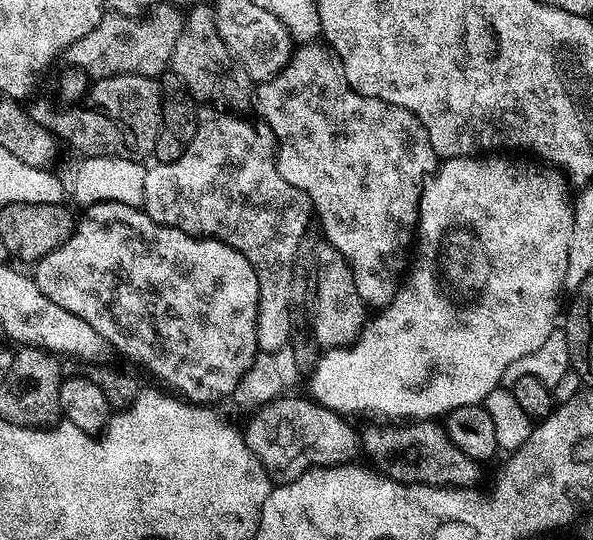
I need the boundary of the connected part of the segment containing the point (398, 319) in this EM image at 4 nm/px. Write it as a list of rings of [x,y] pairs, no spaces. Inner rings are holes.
[[[472,156],[472,157],[469,157],[469,158],[448,158],[448,159],[446,159],[446,161],[444,161],[444,162],[443,162],[443,163],[442,163],[442,165],[440,165],[440,166],[439,166],[439,167],[438,167],[438,169],[436,169],[436,171],[435,171],[435,173],[434,173],[434,174],[432,174],[432,175],[431,175],[431,177],[430,177],[430,178],[428,178],[428,179],[427,179],[427,181],[426,181],[426,182],[424,182],[424,183],[423,183],[423,195],[421,195],[421,196],[420,196],[420,198],[419,198],[419,219],[418,219],[418,221],[417,221],[417,229],[416,229],[416,232],[415,232],[415,236],[414,236],[414,239],[413,239],[413,253],[412,253],[412,254],[411,254],[411,255],[410,255],[410,258],[409,258],[409,265],[408,265],[408,266],[407,266],[407,267],[406,267],[406,270],[405,270],[405,273],[404,273],[404,275],[403,275],[403,277],[402,277],[402,279],[401,279],[401,281],[400,281],[400,284],[399,284],[399,291],[397,291],[397,292],[396,292],[396,294],[395,294],[395,295],[394,295],[394,296],[393,296],[393,300],[392,300],[392,301],[391,301],[391,302],[390,302],[390,304],[389,304],[389,305],[388,305],[388,306],[385,306],[385,307],[382,307],[382,309],[380,309],[380,310],[379,310],[379,311],[378,311],[378,313],[376,313],[376,314],[379,314],[379,315],[377,315],[377,316],[376,316],[376,318],[375,318],[375,319],[373,319],[373,320],[372,320],[372,322],[371,322],[371,319],[370,319],[370,321],[368,321],[368,322],[367,322],[367,323],[366,323],[366,325],[364,325],[364,327],[363,327],[363,329],[362,329],[362,330],[360,330],[360,332],[359,332],[359,337],[358,337],[358,338],[356,338],[356,339],[354,339],[354,341],[352,341],[352,342],[351,342],[351,343],[350,343],[350,344],[348,344],[348,345],[346,345],[346,346],[337,346],[337,347],[334,347],[334,348],[331,348],[331,349],[328,349],[328,350],[327,350],[327,351],[326,351],[326,352],[323,352],[323,353],[320,353],[320,354],[319,354],[319,355],[318,355],[318,358],[317,358],[317,361],[316,361],[316,363],[315,363],[315,365],[314,365],[314,367],[313,367],[313,369],[312,369],[312,370],[311,370],[311,371],[310,371],[310,374],[311,374],[311,373],[312,373],[312,374],[311,374],[311,392],[309,392],[309,394],[310,394],[310,397],[311,397],[311,398],[312,398],[312,399],[314,399],[314,401],[315,401],[315,402],[317,402],[317,403],[318,403],[318,404],[319,404],[319,405],[321,405],[321,406],[324,406],[324,407],[325,407],[325,408],[327,408],[327,409],[329,409],[329,410],[332,410],[332,411],[333,411],[333,412],[334,412],[334,413],[335,413],[335,414],[341,414],[341,415],[344,415],[344,416],[352,416],[352,415],[351,415],[351,414],[376,414],[376,416],[377,416],[377,417],[379,417],[379,418],[388,418],[388,420],[389,420],[389,421],[391,421],[391,422],[388,422],[388,423],[391,423],[391,424],[395,424],[395,423],[398,423],[398,422],[399,422],[399,421],[400,421],[400,420],[439,420],[439,419],[442,419],[442,418],[443,418],[443,417],[444,417],[444,416],[446,416],[446,415],[448,415],[448,414],[452,414],[452,412],[454,412],[454,411],[455,411],[455,410],[456,410],[456,409],[457,409],[457,408],[465,408],[465,407],[466,407],[466,406],[478,406],[478,405],[480,405],[480,404],[481,404],[481,403],[482,403],[482,402],[483,402],[483,401],[485,401],[485,399],[486,399],[486,398],[487,398],[487,397],[488,397],[488,396],[489,396],[489,392],[493,392],[493,391],[494,391],[494,390],[497,390],[497,389],[500,389],[500,387],[499,387],[499,381],[500,381],[500,380],[501,380],[501,376],[502,376],[502,375],[504,375],[504,371],[505,371],[505,368],[506,368],[506,367],[508,367],[508,365],[509,365],[509,364],[510,364],[510,363],[514,363],[514,362],[515,362],[515,361],[516,361],[516,360],[518,360],[518,359],[520,359],[520,358],[522,358],[522,357],[523,357],[523,356],[528,356],[528,355],[529,355],[529,354],[530,354],[530,353],[531,353],[531,352],[535,352],[535,351],[537,351],[537,348],[539,348],[539,347],[541,347],[541,344],[543,344],[543,343],[544,343],[544,341],[545,341],[545,338],[546,338],[546,337],[547,337],[547,336],[549,336],[549,334],[550,334],[550,332],[551,332],[551,330],[553,330],[553,329],[556,329],[556,326],[557,326],[557,322],[554,322],[554,318],[555,318],[555,313],[557,313],[557,312],[558,312],[558,310],[559,310],[559,302],[558,302],[558,298],[559,298],[559,294],[560,294],[560,295],[561,295],[561,291],[562,291],[562,290],[563,290],[563,281],[564,281],[564,280],[565,280],[565,263],[567,263],[567,262],[568,262],[568,260],[569,260],[569,232],[570,232],[570,231],[571,231],[571,229],[572,229],[572,228],[573,228],[573,216],[572,216],[572,215],[571,215],[571,212],[572,212],[572,209],[573,209],[573,206],[572,206],[572,203],[571,203],[571,202],[570,202],[570,201],[569,201],[569,196],[568,196],[568,200],[567,200],[567,186],[568,186],[568,183],[567,183],[567,182],[566,182],[566,181],[565,181],[565,178],[564,178],[564,175],[563,175],[563,174],[562,174],[562,173],[559,173],[559,172],[555,172],[555,175],[551,175],[551,174],[546,174],[546,172],[545,172],[545,171],[543,171],[543,170],[538,170],[538,168],[537,168],[537,167],[535,167],[535,166],[526,166],[526,164],[525,164],[525,163],[523,163],[523,162],[510,162],[510,160],[509,160],[509,159],[507,159],[507,158],[510,158],[510,157],[507,157],[507,156]]]

